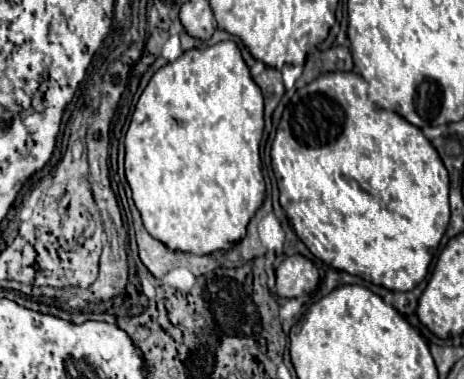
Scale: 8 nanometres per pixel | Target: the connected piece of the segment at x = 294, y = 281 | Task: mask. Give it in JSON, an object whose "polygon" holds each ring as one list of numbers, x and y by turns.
{"polygon":[[291,255,277,267,277,295,279,297,299,297,319,285,317,267,303,255]]}

